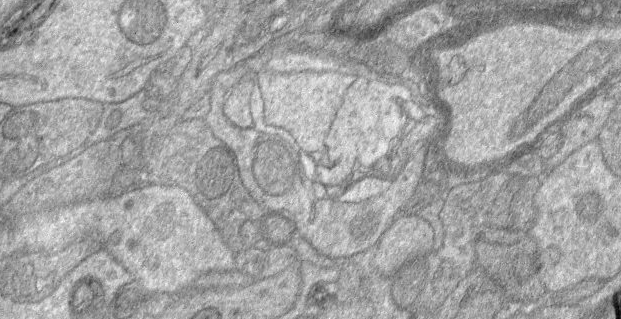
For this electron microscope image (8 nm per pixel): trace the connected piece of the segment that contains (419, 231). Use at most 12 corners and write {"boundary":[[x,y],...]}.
{"boundary":[[399,214],[378,242],[373,266],[393,277],[433,251],[434,231]]}

